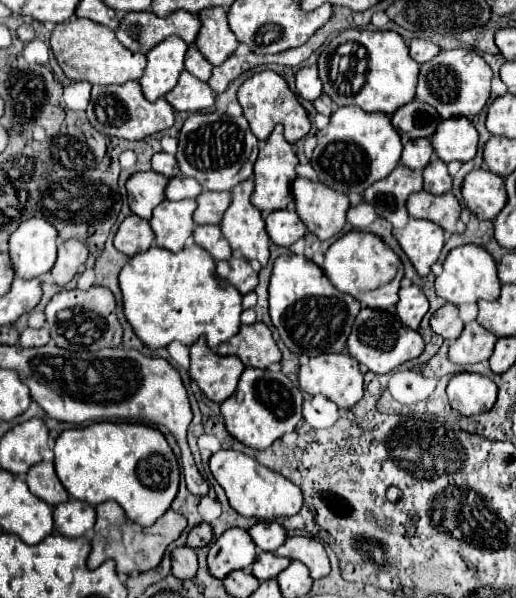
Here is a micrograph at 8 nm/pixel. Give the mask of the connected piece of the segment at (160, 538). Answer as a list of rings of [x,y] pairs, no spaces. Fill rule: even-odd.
[[[101,503],[95,507],[97,509],[97,523],[93,527],[93,537],[91,537],[91,555],[89,555],[89,567],[97,567],[107,559],[115,561],[117,573],[143,573],[149,569],[155,569],[167,549],[169,543],[173,543],[181,531],[187,527],[187,519],[179,515],[177,511],[169,509],[163,517],[157,519],[155,525],[143,529],[137,523],[129,521],[121,505],[117,503]]]

